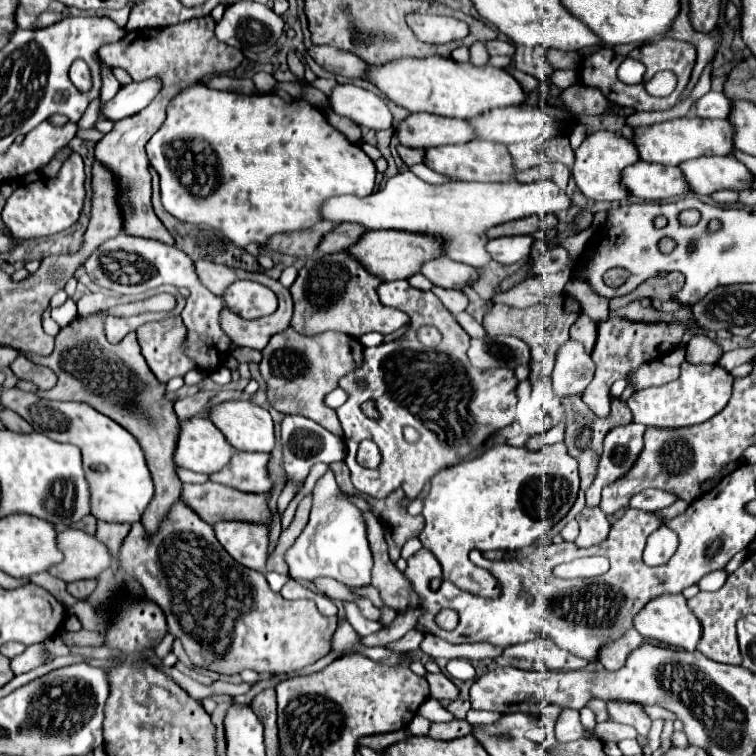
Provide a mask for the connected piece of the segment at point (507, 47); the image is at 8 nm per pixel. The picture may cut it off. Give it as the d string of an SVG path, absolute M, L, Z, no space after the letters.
M489 40L489 42L485 42L485 46L487 46L489 56L501 56L501 54L511 56L515 52L515 46L513 44L501 42L501 40Z

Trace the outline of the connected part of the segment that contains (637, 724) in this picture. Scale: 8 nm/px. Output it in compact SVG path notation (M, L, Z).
M609 700L607 702L607 714L609 714L609 720L619 722L619 724L629 724L642 736L646 736L649 728L651 728L651 718L645 712L643 704Z

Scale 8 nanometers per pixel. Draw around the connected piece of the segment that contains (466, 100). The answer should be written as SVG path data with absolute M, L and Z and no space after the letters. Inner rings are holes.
M443 56L397 60L385 66L371 66L365 80L375 84L389 100L407 108L409 112L431 112L463 120L471 120L495 108L521 106L527 100L523 86L507 70L493 66L477 68L473 64L461 64Z

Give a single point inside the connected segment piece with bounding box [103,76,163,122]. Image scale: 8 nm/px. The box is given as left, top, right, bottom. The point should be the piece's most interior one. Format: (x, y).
(132, 98)

